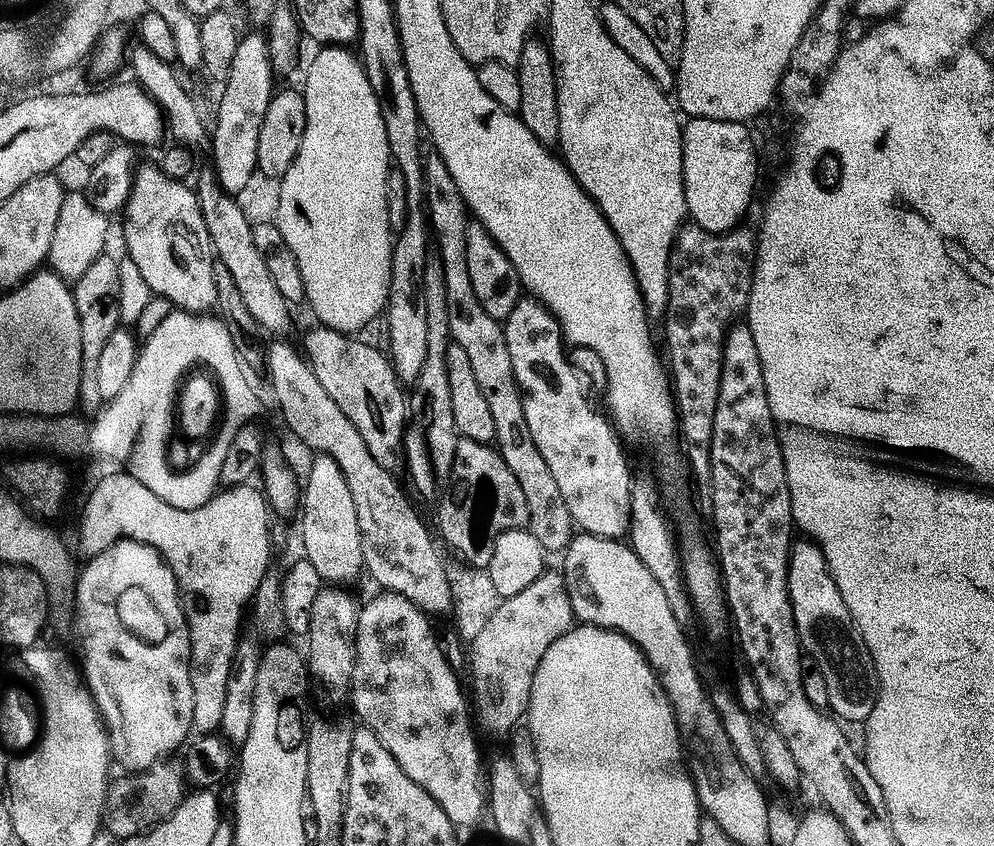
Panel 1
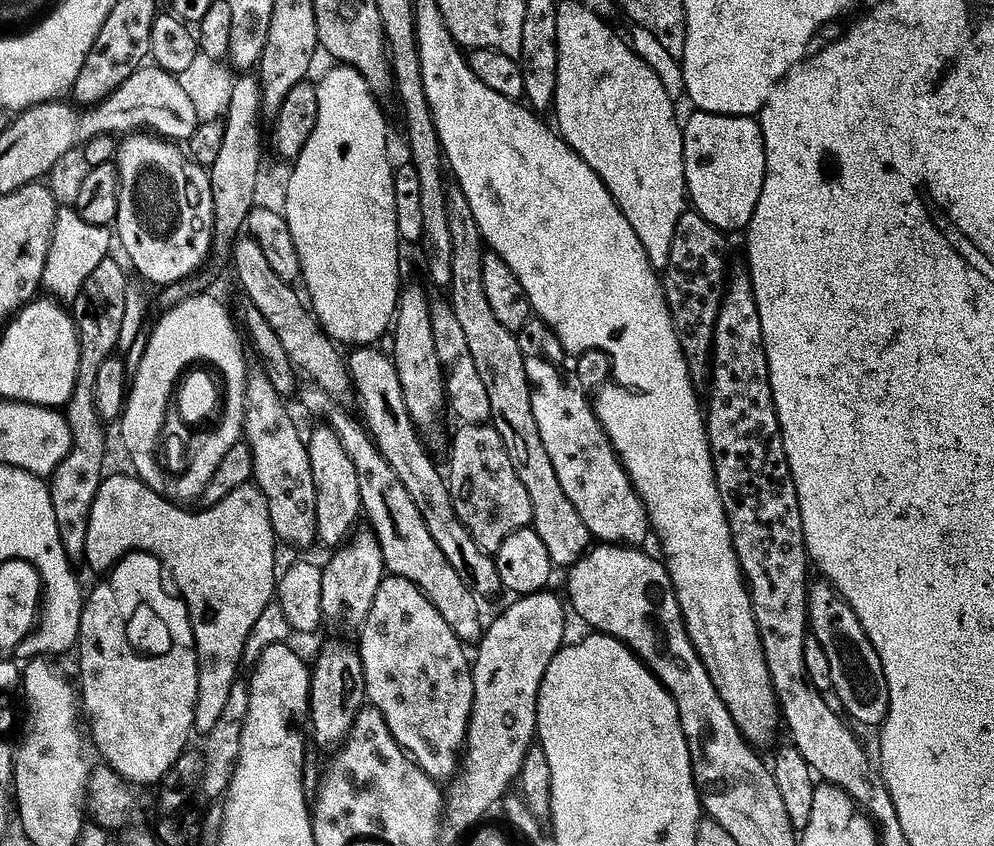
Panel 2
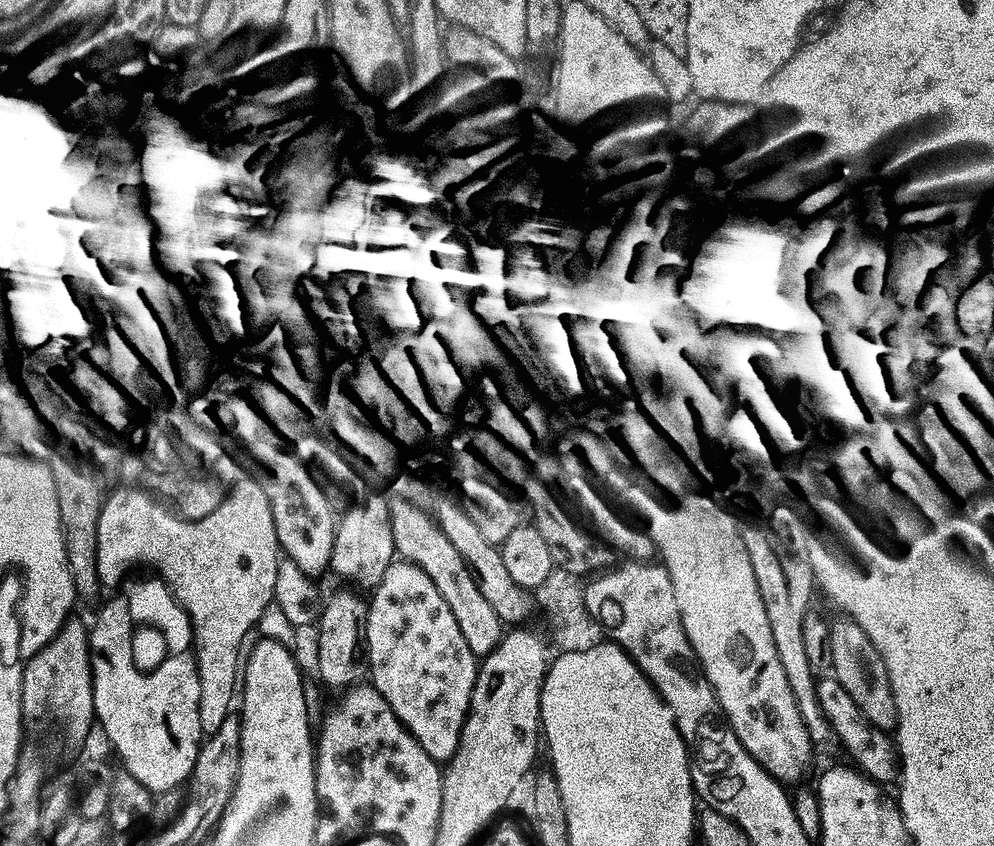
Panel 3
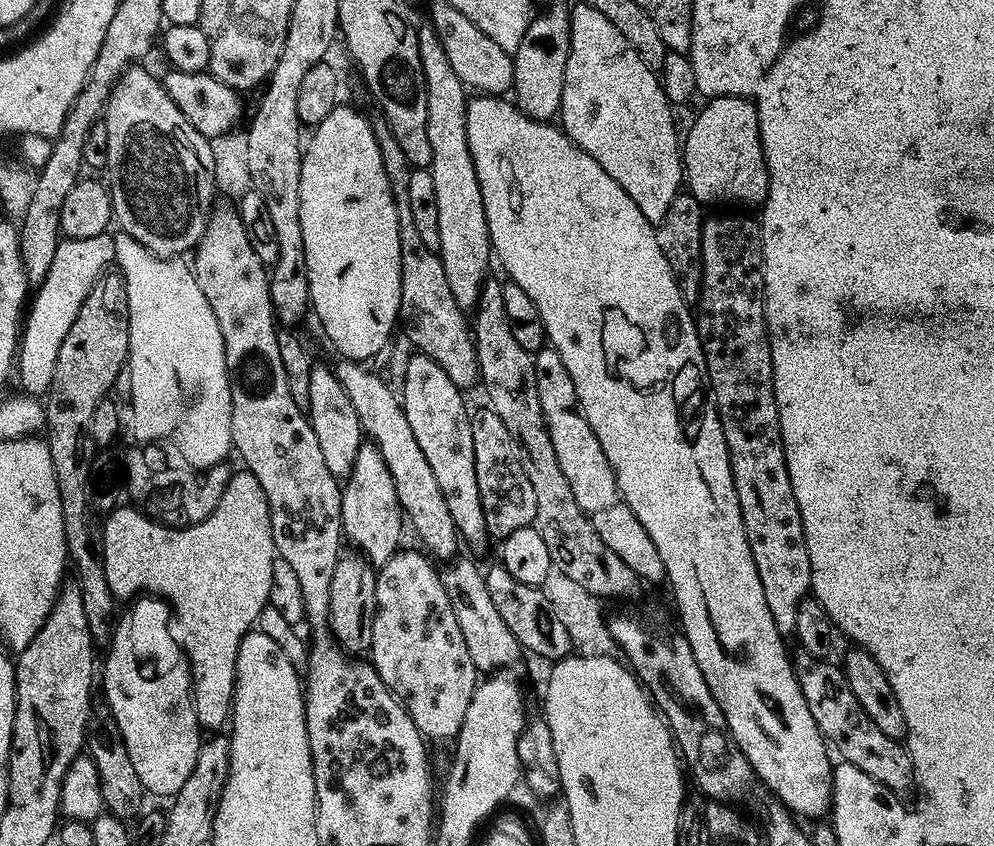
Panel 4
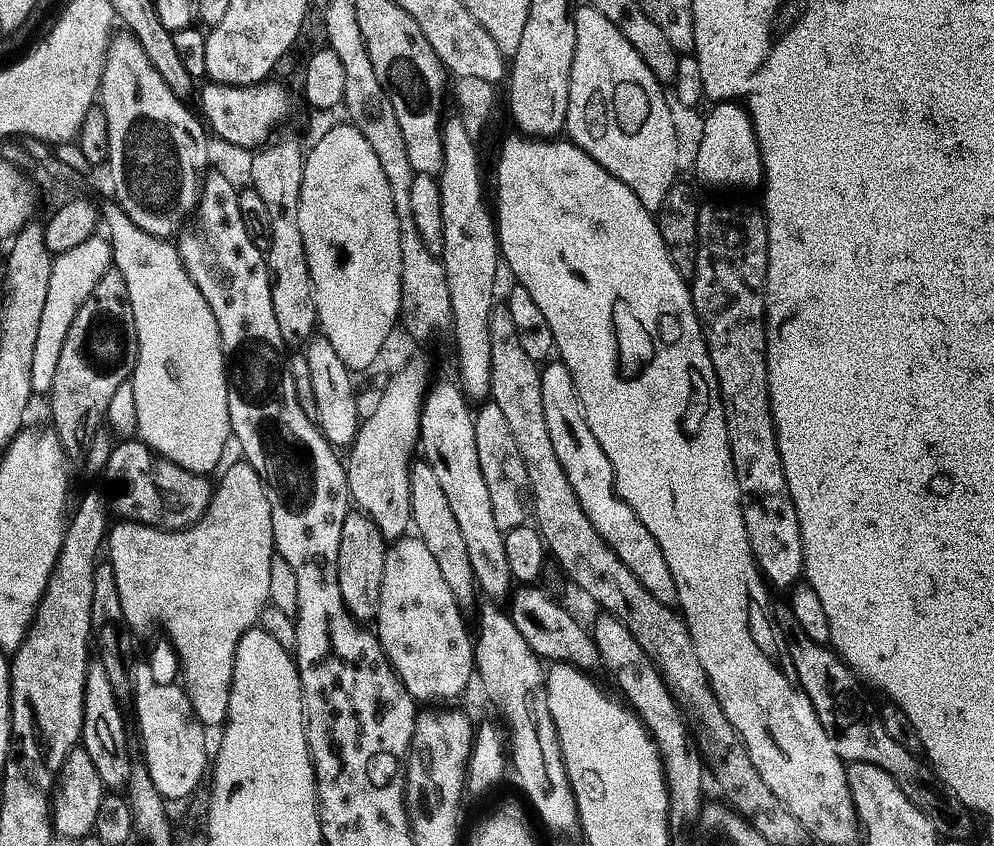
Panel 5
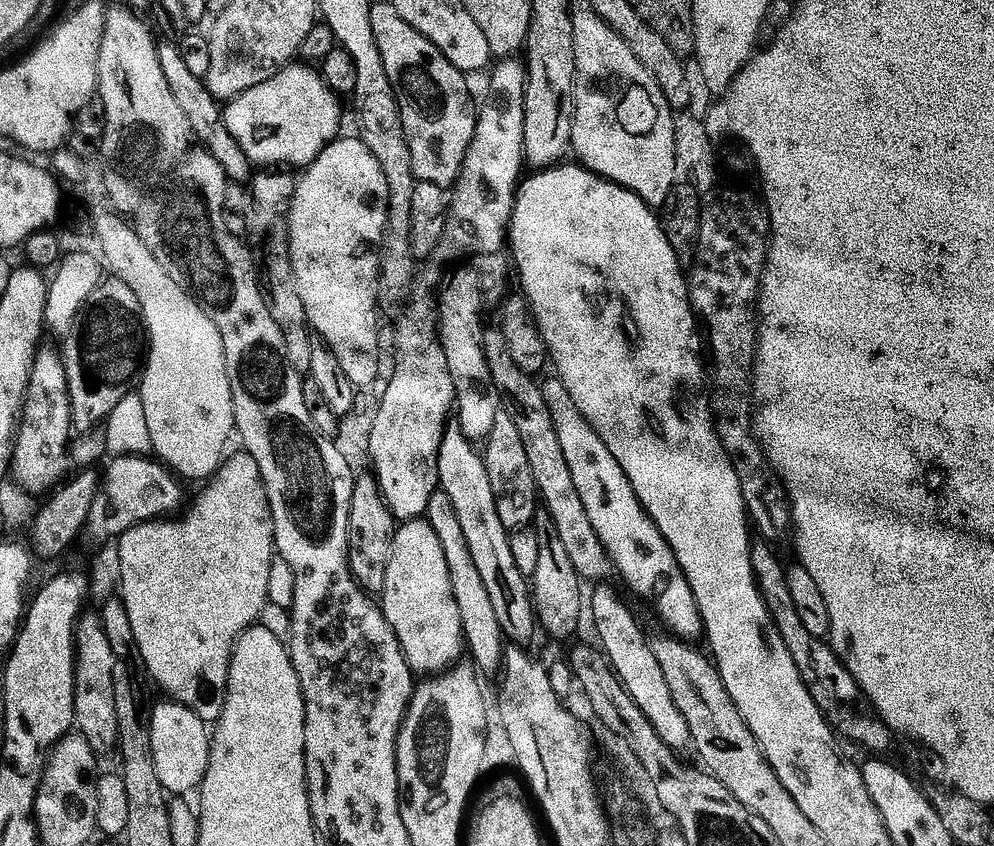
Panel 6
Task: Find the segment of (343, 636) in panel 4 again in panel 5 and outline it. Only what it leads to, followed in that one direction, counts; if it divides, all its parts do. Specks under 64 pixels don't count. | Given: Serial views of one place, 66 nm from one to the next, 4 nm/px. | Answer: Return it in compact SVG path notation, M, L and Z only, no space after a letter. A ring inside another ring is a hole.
M348 515L342 526L342 542L338 546L338 586L342 586L342 598L348 613L361 625L371 625L380 609L382 574L386 574L388 549L384 535L369 516Z

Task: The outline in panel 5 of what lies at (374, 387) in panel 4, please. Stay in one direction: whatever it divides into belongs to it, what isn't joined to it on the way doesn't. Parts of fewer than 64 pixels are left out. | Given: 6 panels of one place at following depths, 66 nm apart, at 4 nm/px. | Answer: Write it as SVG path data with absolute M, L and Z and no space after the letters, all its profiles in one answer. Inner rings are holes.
M416 462L412 466L412 489L410 490L412 503L412 522L415 535L434 554L434 559L442 569L442 578L446 578L446 586L454 594L454 598L462 606L468 606L475 596L478 596L478 585L474 566L470 566L470 554L462 530L454 518L454 510L450 510L450 502L434 470L426 462Z

